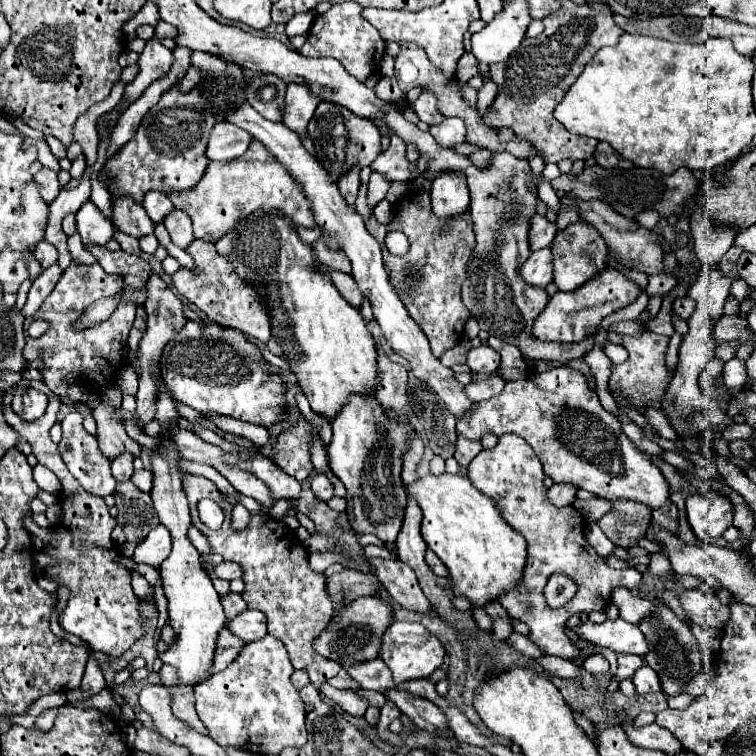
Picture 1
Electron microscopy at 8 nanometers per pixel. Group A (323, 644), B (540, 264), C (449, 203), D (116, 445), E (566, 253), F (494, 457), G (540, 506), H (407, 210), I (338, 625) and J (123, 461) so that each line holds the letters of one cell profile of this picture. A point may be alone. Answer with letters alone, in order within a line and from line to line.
A I
B
C
D
E
F G
H
J

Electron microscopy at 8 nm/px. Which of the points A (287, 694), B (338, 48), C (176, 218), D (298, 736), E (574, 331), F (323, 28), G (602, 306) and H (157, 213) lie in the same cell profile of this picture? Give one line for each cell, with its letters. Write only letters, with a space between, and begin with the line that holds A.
A D
B F
C
E G
H

